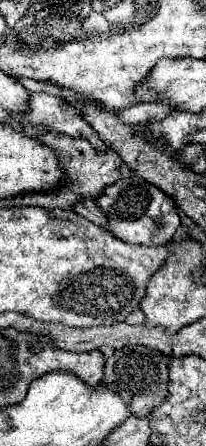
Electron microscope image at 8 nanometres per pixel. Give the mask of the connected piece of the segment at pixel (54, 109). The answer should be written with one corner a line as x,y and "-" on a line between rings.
31,94
29,110
25,114
25,120
33,124
43,124
45,130
53,132
65,132
69,136
83,136
91,142
91,146
97,152
105,150
105,140
85,122
79,110
75,110
69,102
63,98
51,96
51,94

